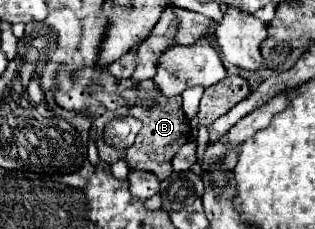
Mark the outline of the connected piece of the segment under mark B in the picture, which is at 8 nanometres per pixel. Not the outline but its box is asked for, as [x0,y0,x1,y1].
[54,66,190,180]

